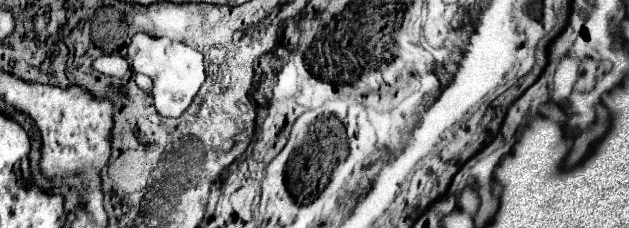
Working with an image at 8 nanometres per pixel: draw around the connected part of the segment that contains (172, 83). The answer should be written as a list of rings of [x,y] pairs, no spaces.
[[[144,33],[134,35],[126,51],[128,51],[126,59],[130,63],[130,69],[134,73],[144,73],[152,79],[152,97],[158,113],[180,117],[188,109],[188,105],[192,103],[194,95],[198,93],[198,89],[206,79],[202,55],[168,37],[150,37]]]

